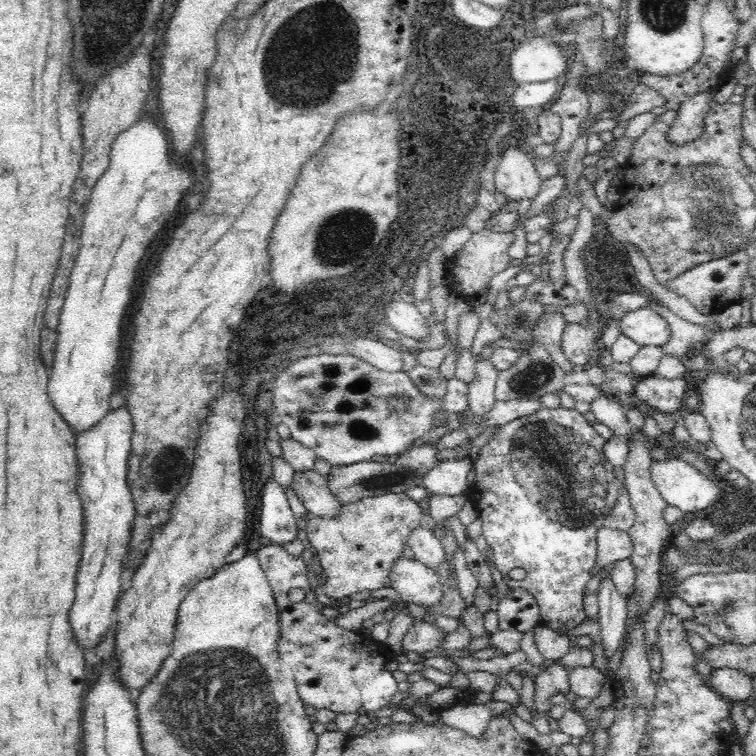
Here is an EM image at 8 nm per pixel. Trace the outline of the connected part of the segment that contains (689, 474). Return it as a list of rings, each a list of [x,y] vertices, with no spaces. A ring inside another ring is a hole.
[[[670,457],[668,460],[653,460],[652,468],[650,468],[650,478],[652,478],[652,483],[656,485],[656,489],[660,492],[666,505],[676,507],[683,513],[704,510],[715,504],[720,498],[723,485],[721,480],[719,480],[720,482],[710,480],[695,467],[676,457]]]

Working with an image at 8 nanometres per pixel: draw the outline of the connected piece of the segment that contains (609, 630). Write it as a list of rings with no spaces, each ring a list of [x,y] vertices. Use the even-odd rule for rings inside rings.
[[[610,573],[603,577],[596,593],[600,606],[601,644],[606,662],[609,662],[626,633],[626,621],[629,620],[627,600],[616,590]]]

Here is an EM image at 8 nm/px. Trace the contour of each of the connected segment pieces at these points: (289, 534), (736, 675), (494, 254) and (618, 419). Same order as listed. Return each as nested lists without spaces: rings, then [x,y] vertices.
[[[273,479],[262,488],[260,498],[260,532],[268,544],[280,545],[297,538],[298,526],[284,489]]]
[[[732,668],[712,669],[706,679],[712,690],[728,700],[745,703],[754,694],[752,676],[739,670]]]
[[[485,227],[471,234],[469,240],[462,245],[452,259],[447,260],[446,282],[450,292],[464,294],[468,299],[474,298],[484,286],[488,285],[493,276],[508,268],[512,258],[508,255],[508,248],[514,240],[512,232],[496,232]]]
[[[599,394],[591,403],[589,410],[594,413],[597,422],[606,424],[613,430],[615,436],[622,436],[627,440],[633,433],[632,426],[626,419],[625,410],[614,397]]]

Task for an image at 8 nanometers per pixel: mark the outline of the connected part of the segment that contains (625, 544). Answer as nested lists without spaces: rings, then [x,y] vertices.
[[[602,526],[597,532],[597,560],[590,569],[590,577],[597,575],[604,565],[629,559],[633,551],[632,538],[628,532]]]

